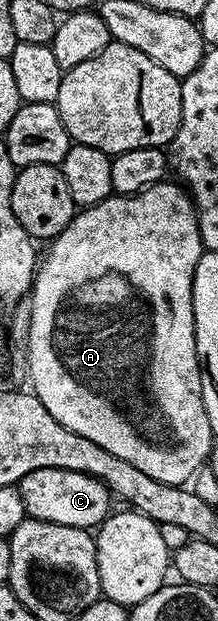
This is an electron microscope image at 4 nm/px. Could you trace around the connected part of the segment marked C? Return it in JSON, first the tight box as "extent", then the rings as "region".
{"extent":[19,469,110,529],"region":[[[41,469],[27,474],[19,483],[26,517],[59,526],[96,529],[110,515],[109,488],[104,479],[87,472],[65,469]]]}

